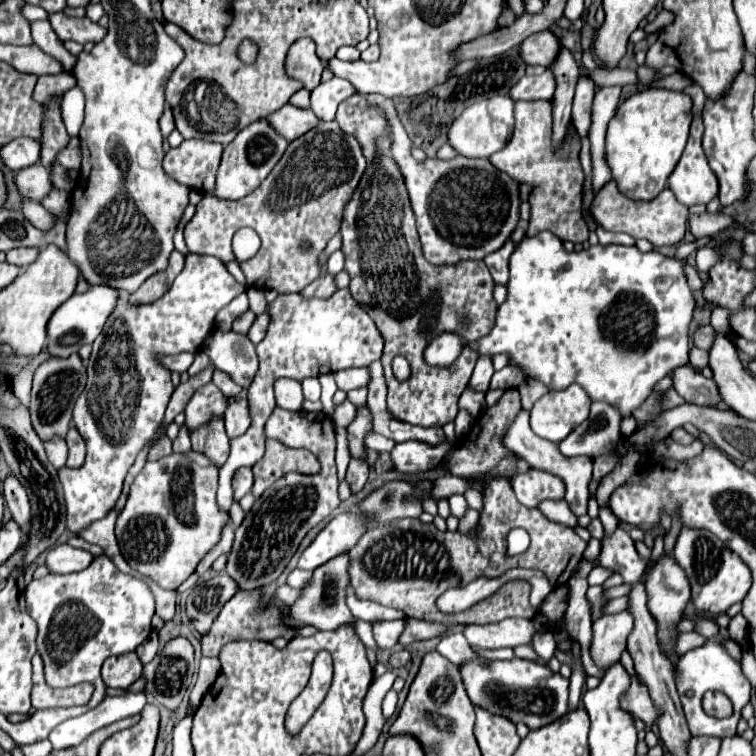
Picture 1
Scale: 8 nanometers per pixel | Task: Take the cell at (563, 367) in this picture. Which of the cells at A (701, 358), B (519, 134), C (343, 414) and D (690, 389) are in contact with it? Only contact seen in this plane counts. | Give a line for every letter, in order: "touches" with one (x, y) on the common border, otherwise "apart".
A: touches (688, 356)
B: touches (546, 230)
C: apart
D: touches (679, 366)

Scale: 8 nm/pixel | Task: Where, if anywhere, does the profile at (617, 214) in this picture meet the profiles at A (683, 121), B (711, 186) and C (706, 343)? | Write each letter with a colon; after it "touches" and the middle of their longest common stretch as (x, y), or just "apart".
A: touches (633, 198)
B: touches (675, 197)
C: apart

